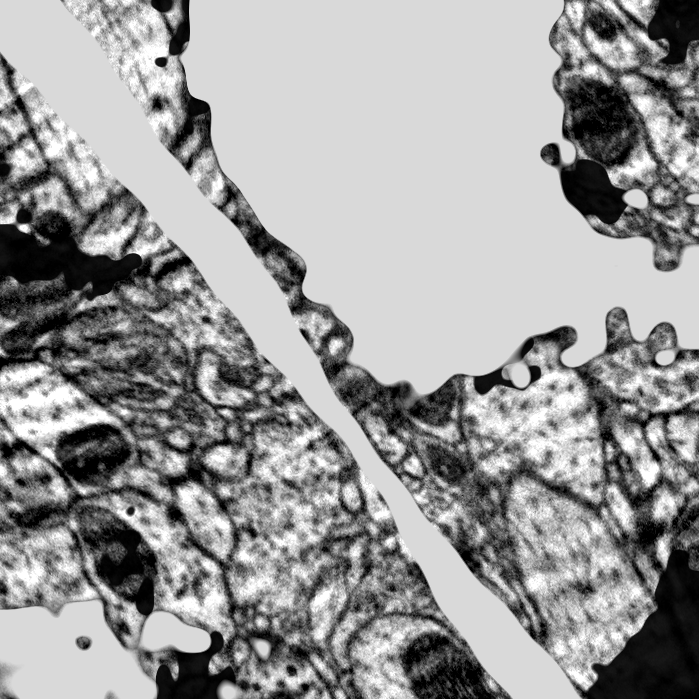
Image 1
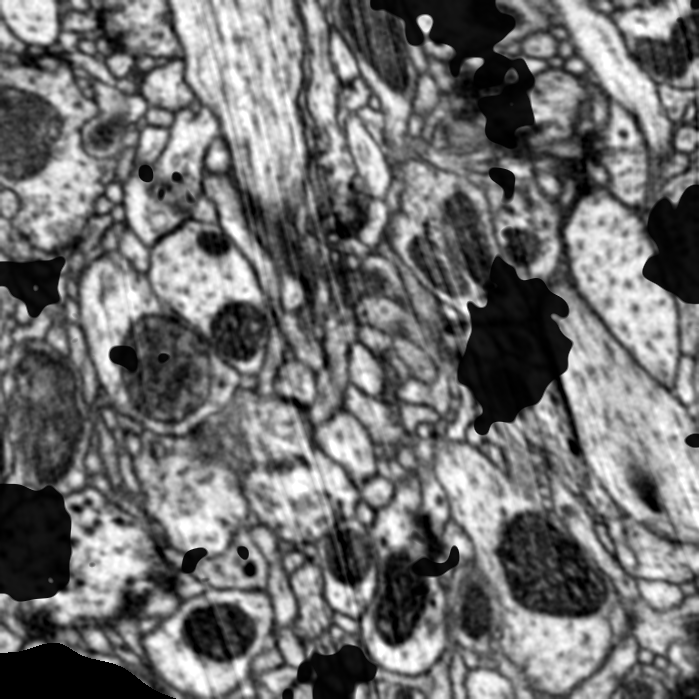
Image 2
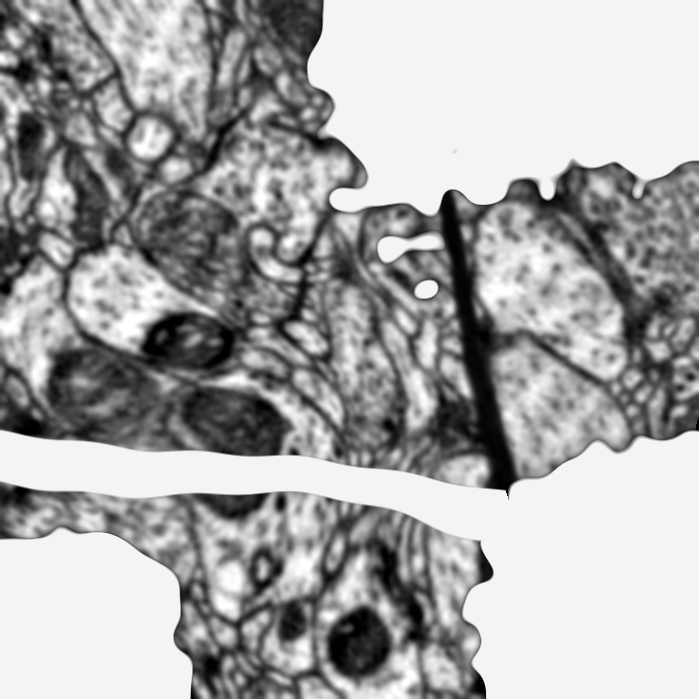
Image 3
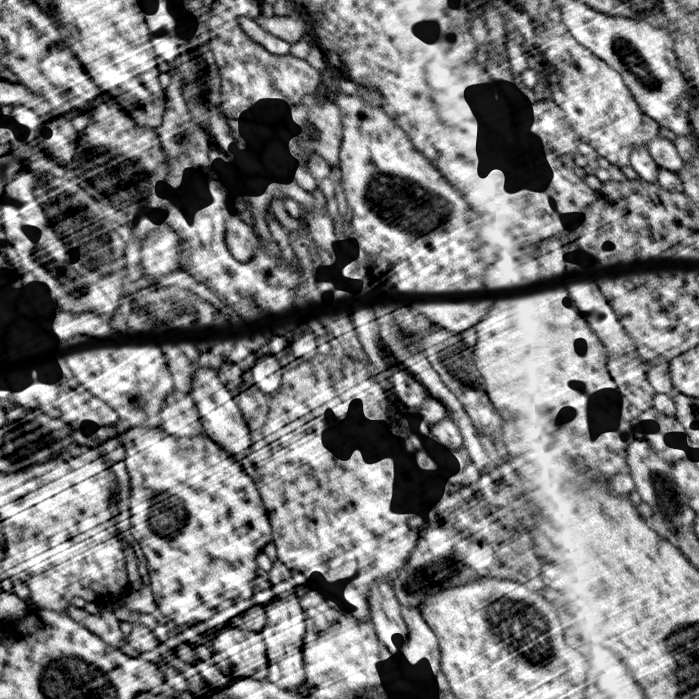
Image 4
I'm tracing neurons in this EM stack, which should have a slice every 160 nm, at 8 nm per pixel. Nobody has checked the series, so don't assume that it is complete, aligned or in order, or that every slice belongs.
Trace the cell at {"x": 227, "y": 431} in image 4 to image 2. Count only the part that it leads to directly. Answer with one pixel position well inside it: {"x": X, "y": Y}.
{"x": 342, "y": 436}

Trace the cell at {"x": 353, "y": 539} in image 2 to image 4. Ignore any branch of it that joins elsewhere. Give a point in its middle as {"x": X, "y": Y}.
{"x": 242, "y": 654}

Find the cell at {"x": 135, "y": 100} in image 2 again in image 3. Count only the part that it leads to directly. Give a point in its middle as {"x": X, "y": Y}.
{"x": 34, "y": 140}

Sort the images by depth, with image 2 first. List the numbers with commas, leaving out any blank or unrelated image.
2, 3, 1, 4

